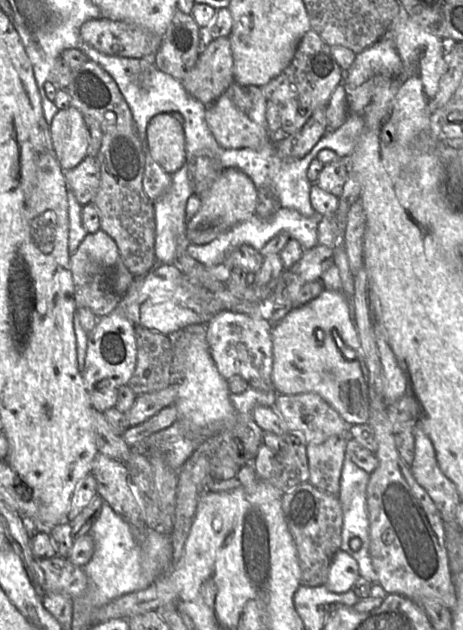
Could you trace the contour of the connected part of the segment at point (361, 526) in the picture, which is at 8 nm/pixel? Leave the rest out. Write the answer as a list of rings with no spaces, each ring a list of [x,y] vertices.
[[[345,454],[340,479],[339,500],[343,512],[342,537],[340,549],[350,554],[359,565],[360,576],[372,584],[378,582],[378,576],[373,568],[369,554],[369,515],[366,489],[370,474],[356,465],[348,454]]]

